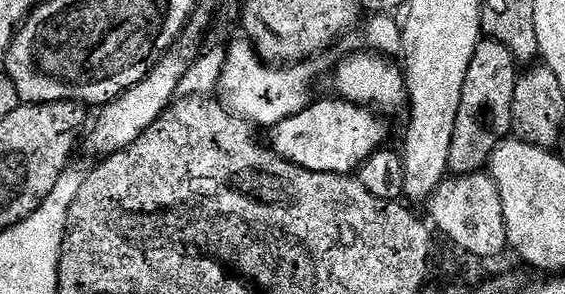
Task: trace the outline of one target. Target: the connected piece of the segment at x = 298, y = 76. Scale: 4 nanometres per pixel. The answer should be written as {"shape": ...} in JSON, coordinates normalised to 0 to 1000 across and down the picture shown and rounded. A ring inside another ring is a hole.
{"shape":[[[414,129],[398,173],[388,293],[388,337],[414,391],[441,408],[442,422],[481,439],[508,398],[543,371],[556,347],[554,265],[561,241],[547,207],[512,221],[478,221],[455,180],[439,129]]]}

